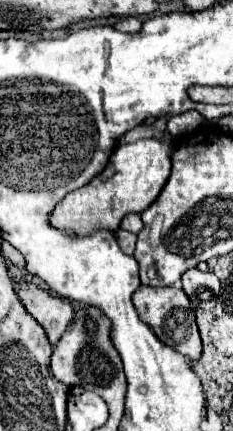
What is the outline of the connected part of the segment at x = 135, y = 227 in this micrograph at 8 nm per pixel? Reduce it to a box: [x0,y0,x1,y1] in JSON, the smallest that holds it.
[121,214,143,234]

